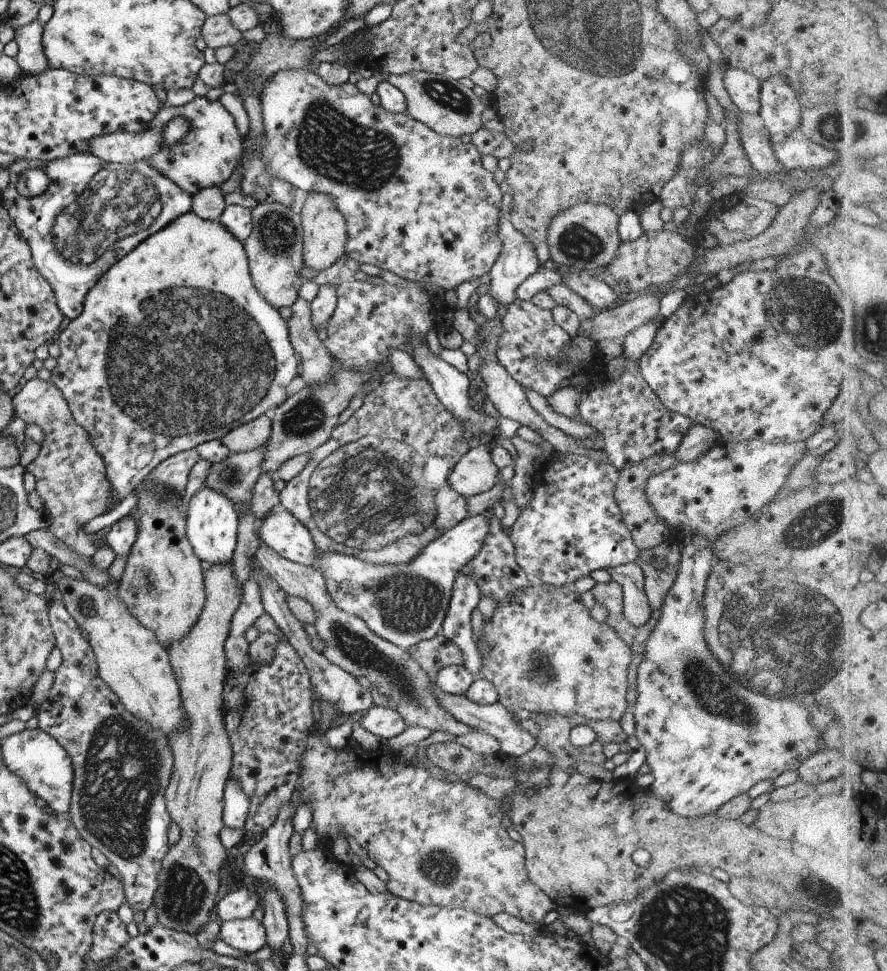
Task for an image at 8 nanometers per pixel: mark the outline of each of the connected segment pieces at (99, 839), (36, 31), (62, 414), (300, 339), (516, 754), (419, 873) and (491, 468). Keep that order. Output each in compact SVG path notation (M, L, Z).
M58 595L47 601L47 604L48 621L54 646L61 654L61 663L54 670L47 698L35 708L38 728L63 747L72 764L72 789L66 815L68 820L90 847L97 848L117 868L124 890L124 901L132 912L145 912L152 904L161 859L170 846L166 836L171 822L163 800L163 791L169 782L173 762L167 736L131 716L98 677L92 648L81 636L77 623L69 616Z
M32 20L14 30L14 41L17 52L14 60L23 73L35 74L43 72L48 66L47 59L42 55L42 27Z
M28 380L16 388L11 397L14 416L25 424L39 426L43 433L44 440L37 456L24 470L34 476L34 491L43 501L44 514L50 518L46 529L71 551L89 559L97 550L97 542L93 534L85 535L79 527L115 506L110 498L103 459L92 447L89 435L72 420L63 395L50 380Z
M297 297L290 306L288 337L292 349L298 356L300 377L306 386L313 386L330 377L332 358L324 344L317 339L316 330L310 321L310 302Z
M431 680L429 690L435 696L439 708L445 710L451 718L455 718L457 722L461 722L464 726L493 736L497 740L497 744L499 744L498 753L501 753L505 758L517 760L535 746L536 738L533 738L528 732L521 730L518 722L498 701L493 702L493 704L479 705L470 702L464 695L443 694L441 690L435 688L435 684Z
M316 732L306 736L298 762L295 789L299 792L299 801L309 806L309 827L313 828L316 840L322 847L327 842L328 847L331 831L334 835L341 832L344 838L353 838L368 858L385 870L389 877L386 890L395 897L419 905L460 907L489 918L504 912L527 924L541 924L548 912L557 910L528 880L522 845L511 840L501 825L499 802L473 790L466 782L449 783L431 778L425 768L396 759L388 748L364 749L351 737L341 749L333 749Z
M483 439L471 446L448 472L447 483L459 496L474 496L490 490L499 477L498 469L489 458L492 440Z

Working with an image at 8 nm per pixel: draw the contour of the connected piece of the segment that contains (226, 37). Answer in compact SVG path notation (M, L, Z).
M225 13L206 16L200 28L200 37L213 50L227 45L234 46L241 38L240 32L233 28Z

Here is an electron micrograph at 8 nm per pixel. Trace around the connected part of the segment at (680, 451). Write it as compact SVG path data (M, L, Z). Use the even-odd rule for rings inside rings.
M693 423L693 426L681 438L681 442L674 452L675 460L677 463L693 462L701 454L705 454L711 448L711 444L715 444L715 440L717 440L717 434L713 430Z

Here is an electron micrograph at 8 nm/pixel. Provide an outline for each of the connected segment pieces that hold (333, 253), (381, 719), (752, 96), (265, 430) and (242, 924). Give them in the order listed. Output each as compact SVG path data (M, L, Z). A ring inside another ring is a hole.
M307 193L300 212L302 228L302 259L307 268L325 270L344 254L347 227L343 215L332 205L331 197L323 193Z
M373 705L357 722L373 736L379 736L385 740L399 735L406 729L399 714L390 706Z
M729 67L723 74L723 88L739 111L758 113L760 82L751 74Z
M261 415L249 422L240 424L219 439L227 447L229 453L238 453L261 446L267 442L269 437L270 420Z
M252 916L248 919L223 921L217 934L221 942L246 955L266 944L265 935L263 925Z

